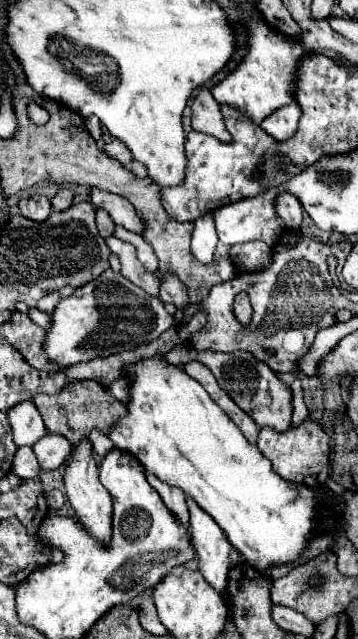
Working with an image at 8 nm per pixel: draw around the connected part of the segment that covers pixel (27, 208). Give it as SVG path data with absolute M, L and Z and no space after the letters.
M29 196L29 198L21 198L19 204L19 214L35 220L35 222L45 222L47 216L51 214L51 202L47 196Z

